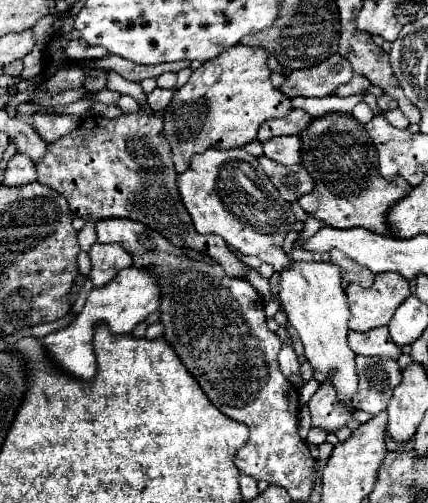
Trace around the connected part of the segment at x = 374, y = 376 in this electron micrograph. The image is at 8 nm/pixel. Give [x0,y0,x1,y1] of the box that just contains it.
[353,356,401,414]

